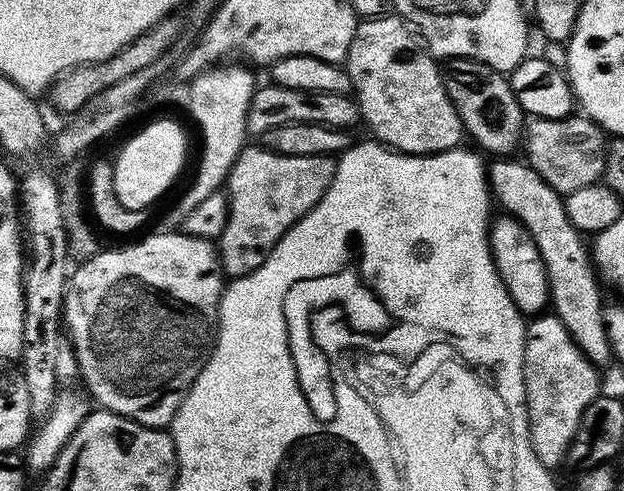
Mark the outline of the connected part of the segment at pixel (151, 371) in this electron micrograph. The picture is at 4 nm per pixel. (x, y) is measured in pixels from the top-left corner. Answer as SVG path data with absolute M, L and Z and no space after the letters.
M178 230L178 232L157 232L154 236L143 237L138 244L129 244L126 248L115 249L114 252L98 251L97 255L91 257L90 260L86 260L80 266L74 267L68 277L65 289L63 328L67 333L68 343L73 345L73 353L77 355L80 379L83 381L88 395L96 403L98 400L101 403L98 405L106 412L118 412L120 416L126 416L127 419L139 422L148 428L168 429L172 425L174 418L177 417L177 410L174 401L171 402L165 399L168 396L175 395L174 397L176 397L178 394L188 392L197 375L204 370L205 364L209 360L209 354L213 351L213 346L217 339L222 291L223 273L214 241L191 236L181 230Z

